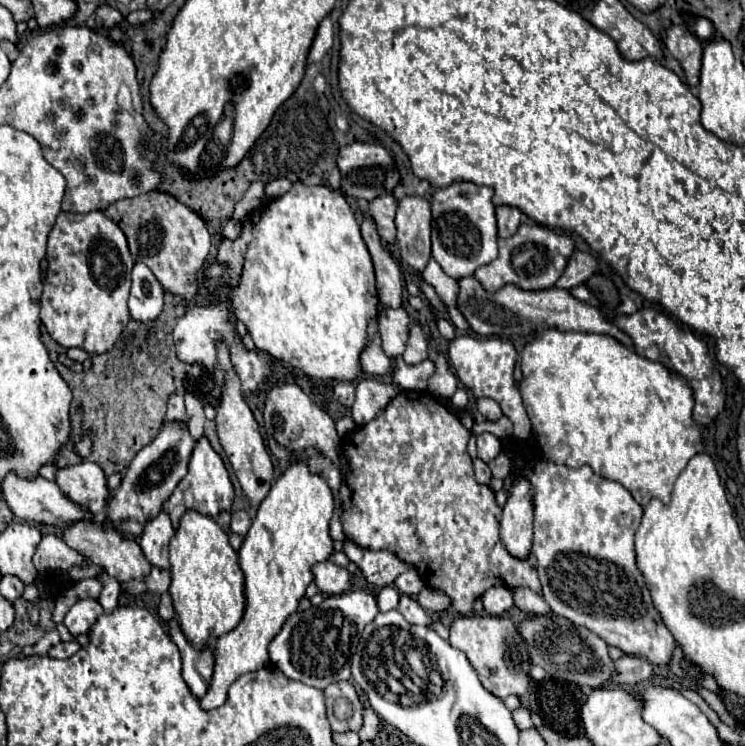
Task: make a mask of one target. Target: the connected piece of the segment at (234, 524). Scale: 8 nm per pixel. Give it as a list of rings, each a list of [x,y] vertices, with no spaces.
[[[238,510],[238,512],[232,512],[232,518],[230,518],[230,532],[236,532],[240,536],[246,536],[246,530],[250,528],[250,514],[244,512],[244,510]]]

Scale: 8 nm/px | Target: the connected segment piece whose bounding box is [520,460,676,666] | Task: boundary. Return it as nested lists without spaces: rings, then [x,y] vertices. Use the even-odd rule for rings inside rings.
[[[548,460],[532,462],[520,472],[534,486],[534,542],[532,554],[538,560],[538,576],[542,582],[542,596],[552,612],[568,618],[576,626],[586,626],[610,646],[620,648],[624,654],[652,660],[652,664],[670,664],[676,648],[674,638],[666,630],[662,618],[654,610],[646,578],[636,566],[634,534],[642,520],[642,506],[630,492],[614,480],[606,480],[592,472],[590,466],[566,468]]]

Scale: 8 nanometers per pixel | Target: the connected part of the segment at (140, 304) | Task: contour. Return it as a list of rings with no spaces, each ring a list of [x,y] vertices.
[[[136,264],[132,270],[132,290],[130,290],[130,314],[134,320],[148,322],[158,318],[164,304],[164,288],[154,278],[146,264]]]

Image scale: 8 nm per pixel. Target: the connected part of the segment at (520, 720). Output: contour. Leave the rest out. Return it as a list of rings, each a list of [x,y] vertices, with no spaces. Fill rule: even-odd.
[[[518,708],[518,710],[514,710],[514,720],[516,720],[516,724],[518,724],[520,730],[526,730],[526,728],[532,728],[532,726],[534,726],[528,708]]]

